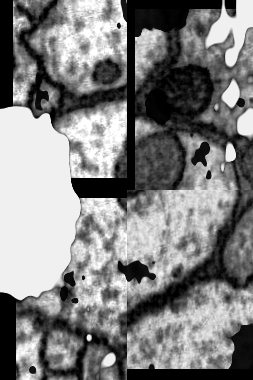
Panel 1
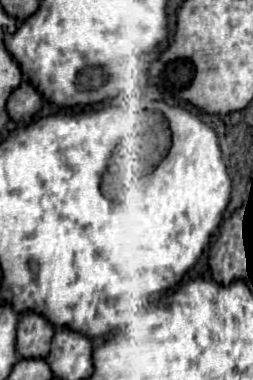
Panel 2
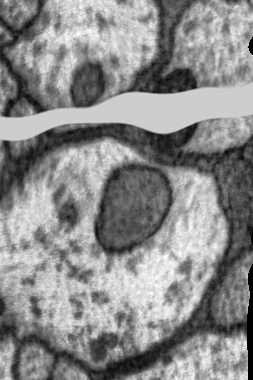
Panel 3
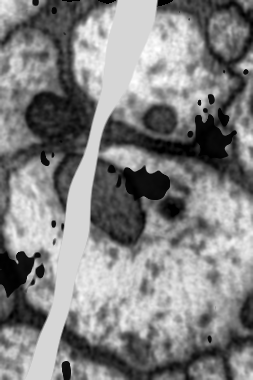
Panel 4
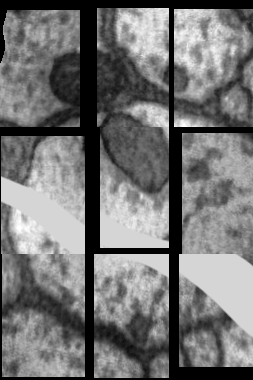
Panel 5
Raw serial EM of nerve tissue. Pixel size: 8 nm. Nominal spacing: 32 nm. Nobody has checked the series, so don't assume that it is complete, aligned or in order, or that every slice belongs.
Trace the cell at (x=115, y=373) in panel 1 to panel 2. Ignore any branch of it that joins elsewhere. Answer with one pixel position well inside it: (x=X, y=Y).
(x=70, y=361)

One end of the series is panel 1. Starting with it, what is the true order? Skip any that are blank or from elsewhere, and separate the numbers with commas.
1, 5, 4, 3, 2

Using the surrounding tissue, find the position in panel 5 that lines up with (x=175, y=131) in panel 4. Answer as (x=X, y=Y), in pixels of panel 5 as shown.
(x=188, y=89)

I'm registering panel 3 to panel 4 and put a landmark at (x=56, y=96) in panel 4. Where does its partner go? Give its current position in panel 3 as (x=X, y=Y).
(x=171, y=71)

